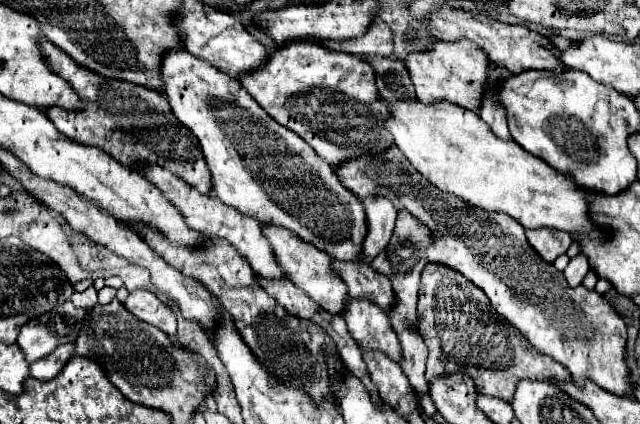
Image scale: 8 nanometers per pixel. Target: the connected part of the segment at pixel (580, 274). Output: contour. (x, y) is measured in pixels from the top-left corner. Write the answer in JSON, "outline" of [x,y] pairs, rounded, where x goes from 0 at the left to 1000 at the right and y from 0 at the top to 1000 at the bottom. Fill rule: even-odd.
{"outline":[[[900,601],[900,606],[891,611],[888,630],[881,634],[881,653],[884,653],[884,663],[888,663],[891,677],[903,677],[919,639],[922,639],[922,630],[919,630],[913,601]]]}

